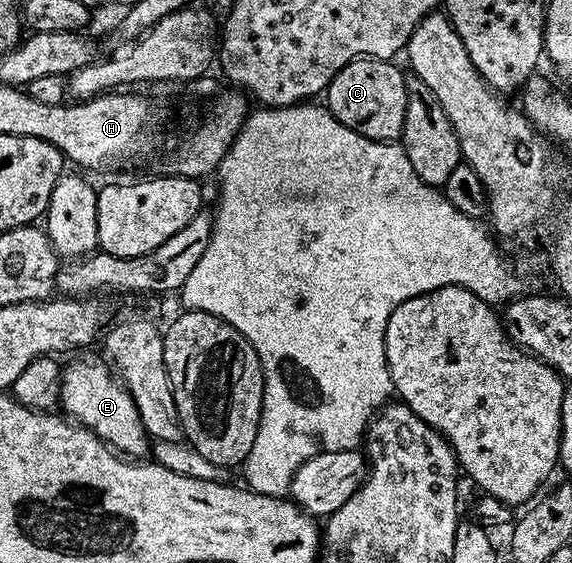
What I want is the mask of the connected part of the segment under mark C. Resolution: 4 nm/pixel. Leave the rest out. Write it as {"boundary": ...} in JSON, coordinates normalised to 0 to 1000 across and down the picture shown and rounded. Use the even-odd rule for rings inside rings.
{"boundary":[[[633,101],[615,105],[579,142],[572,156],[575,199],[600,222],[621,229],[635,243],[659,254],[685,254],[699,249],[708,236],[712,208],[710,128],[678,105]]]}

